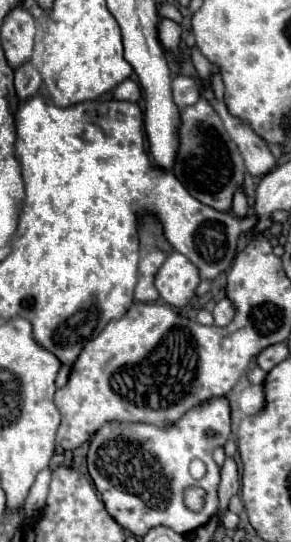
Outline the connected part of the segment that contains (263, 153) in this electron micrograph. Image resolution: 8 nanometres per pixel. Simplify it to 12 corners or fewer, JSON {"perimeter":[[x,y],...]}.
{"perimeter":[[211,89],[211,101],[227,133],[237,143],[245,169],[259,177],[275,167],[267,143],[249,125],[227,113]]}

